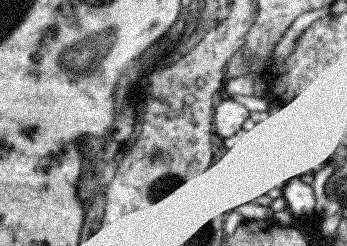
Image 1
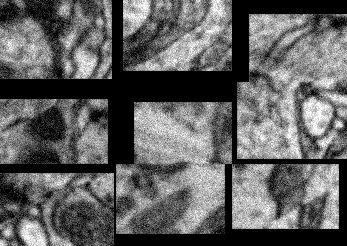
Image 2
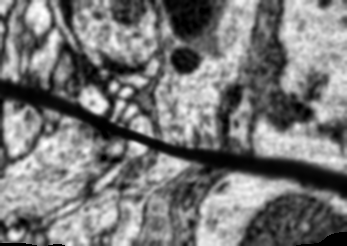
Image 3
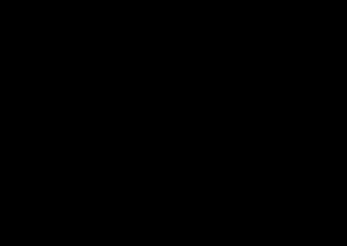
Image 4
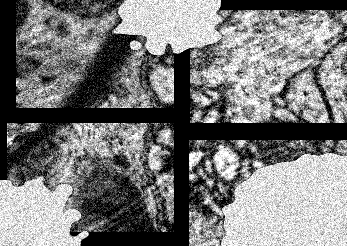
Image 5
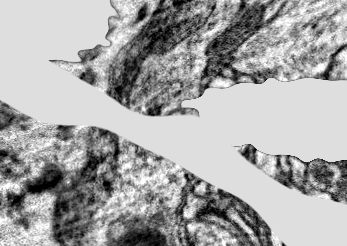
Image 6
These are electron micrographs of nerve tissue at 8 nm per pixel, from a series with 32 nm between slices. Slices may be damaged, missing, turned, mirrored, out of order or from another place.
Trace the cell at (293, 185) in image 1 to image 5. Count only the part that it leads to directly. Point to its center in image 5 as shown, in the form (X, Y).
(226, 160)

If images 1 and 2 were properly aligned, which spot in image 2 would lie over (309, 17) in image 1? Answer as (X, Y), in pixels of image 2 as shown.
(293, 36)

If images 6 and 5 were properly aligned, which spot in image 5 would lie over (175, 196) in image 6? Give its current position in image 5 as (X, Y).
(136, 141)

